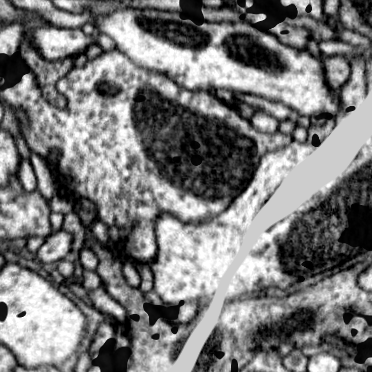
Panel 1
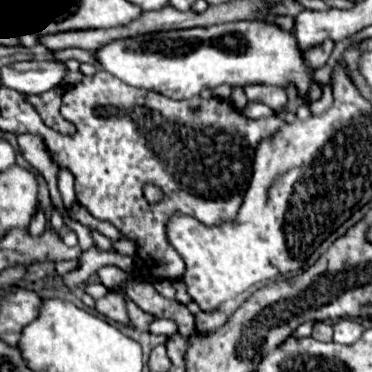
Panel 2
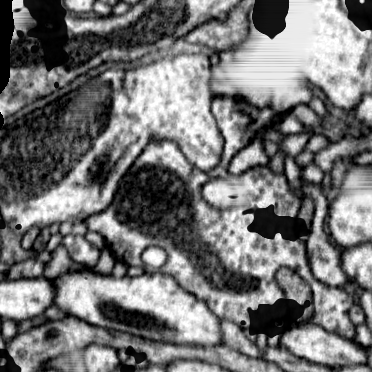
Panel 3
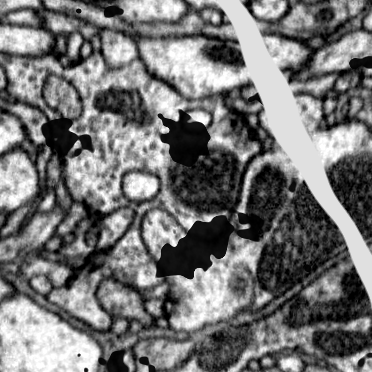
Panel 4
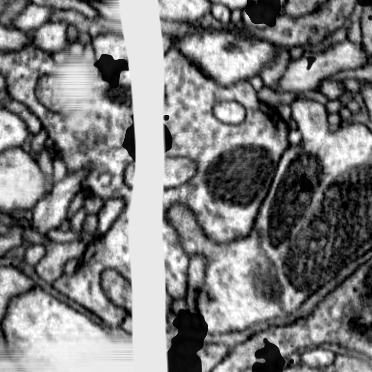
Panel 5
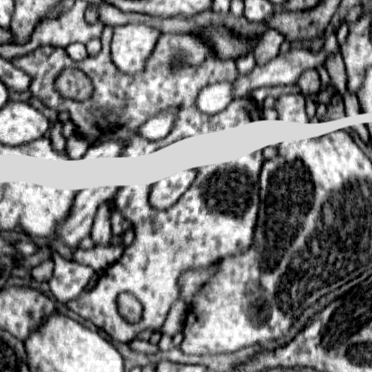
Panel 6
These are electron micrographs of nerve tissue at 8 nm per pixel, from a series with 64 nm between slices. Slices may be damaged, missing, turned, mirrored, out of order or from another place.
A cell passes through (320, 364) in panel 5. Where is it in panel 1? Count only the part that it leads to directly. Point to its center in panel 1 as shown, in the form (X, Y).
(323, 368)

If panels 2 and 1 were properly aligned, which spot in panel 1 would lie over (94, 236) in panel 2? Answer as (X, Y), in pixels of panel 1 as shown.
(78, 214)

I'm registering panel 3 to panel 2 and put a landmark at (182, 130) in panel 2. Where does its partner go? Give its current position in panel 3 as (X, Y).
(171, 242)

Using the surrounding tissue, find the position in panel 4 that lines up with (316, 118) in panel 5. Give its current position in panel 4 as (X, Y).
(314, 112)

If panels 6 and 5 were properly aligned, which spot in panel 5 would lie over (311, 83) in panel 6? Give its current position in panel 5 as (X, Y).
(328, 88)

